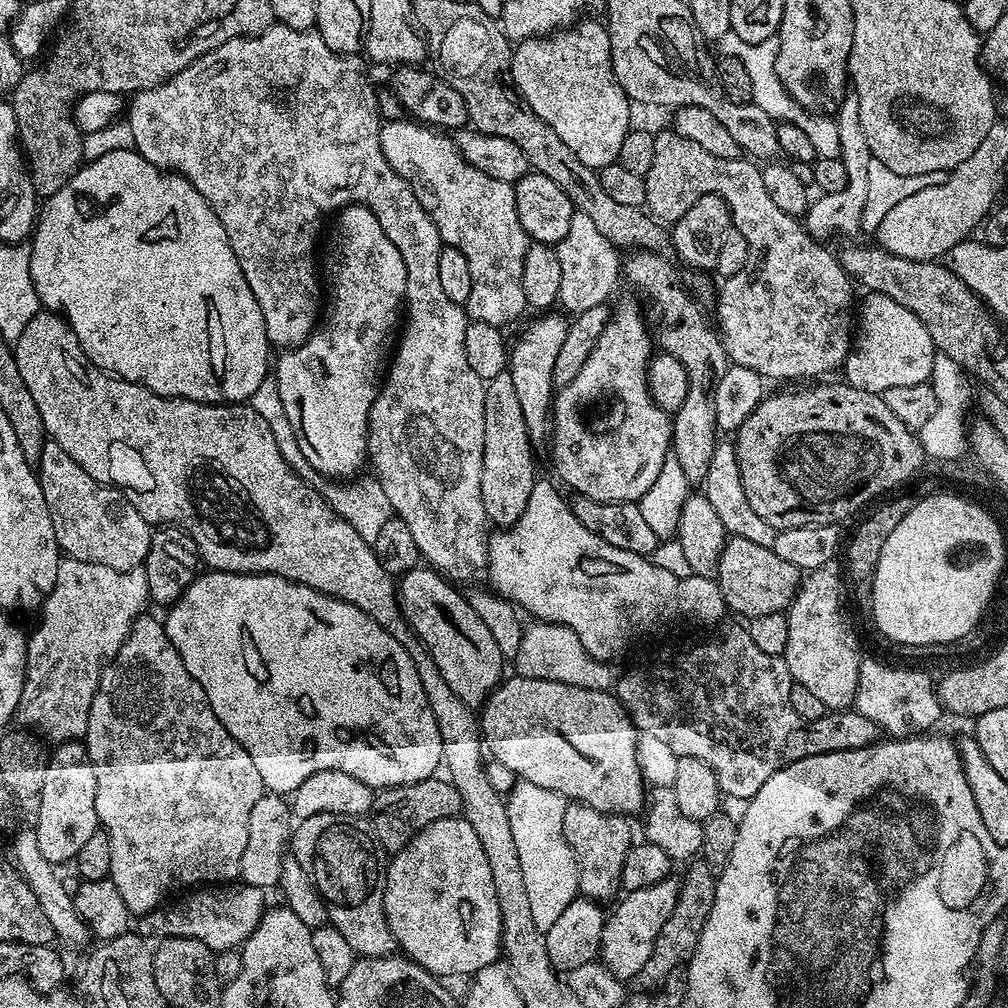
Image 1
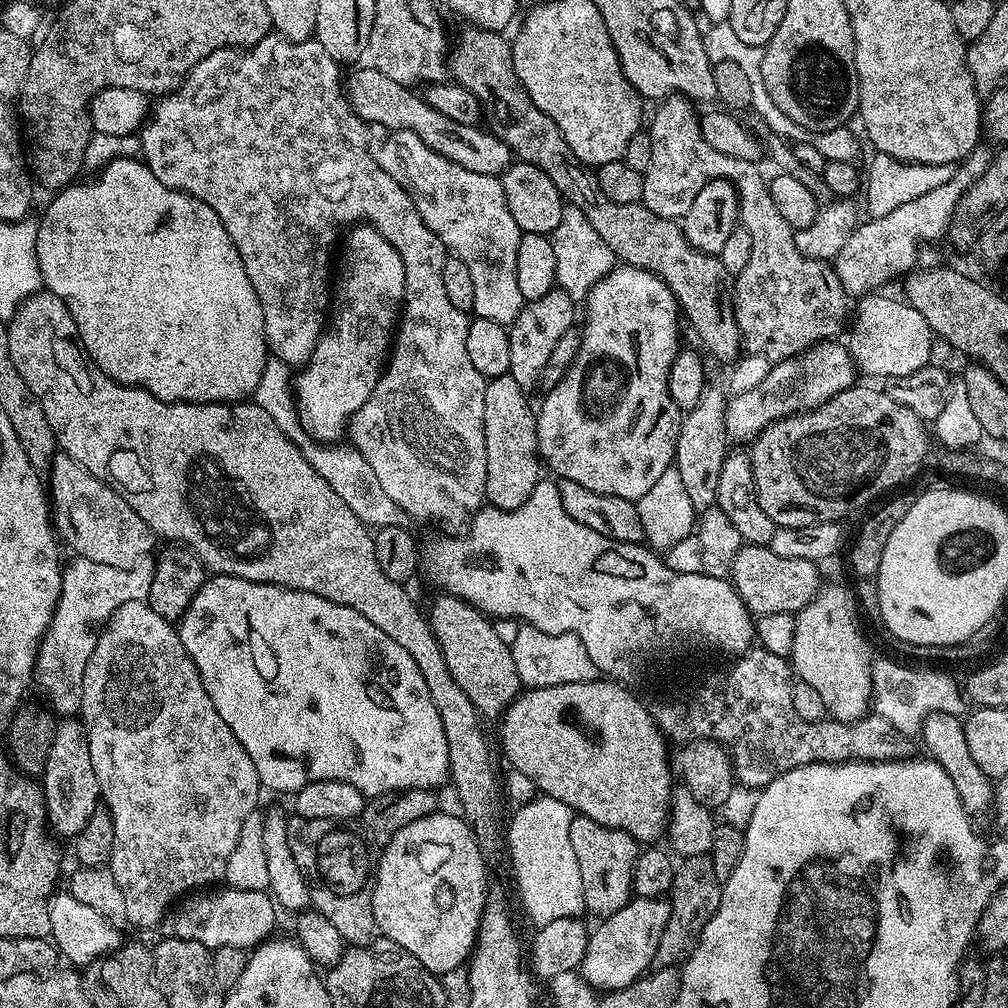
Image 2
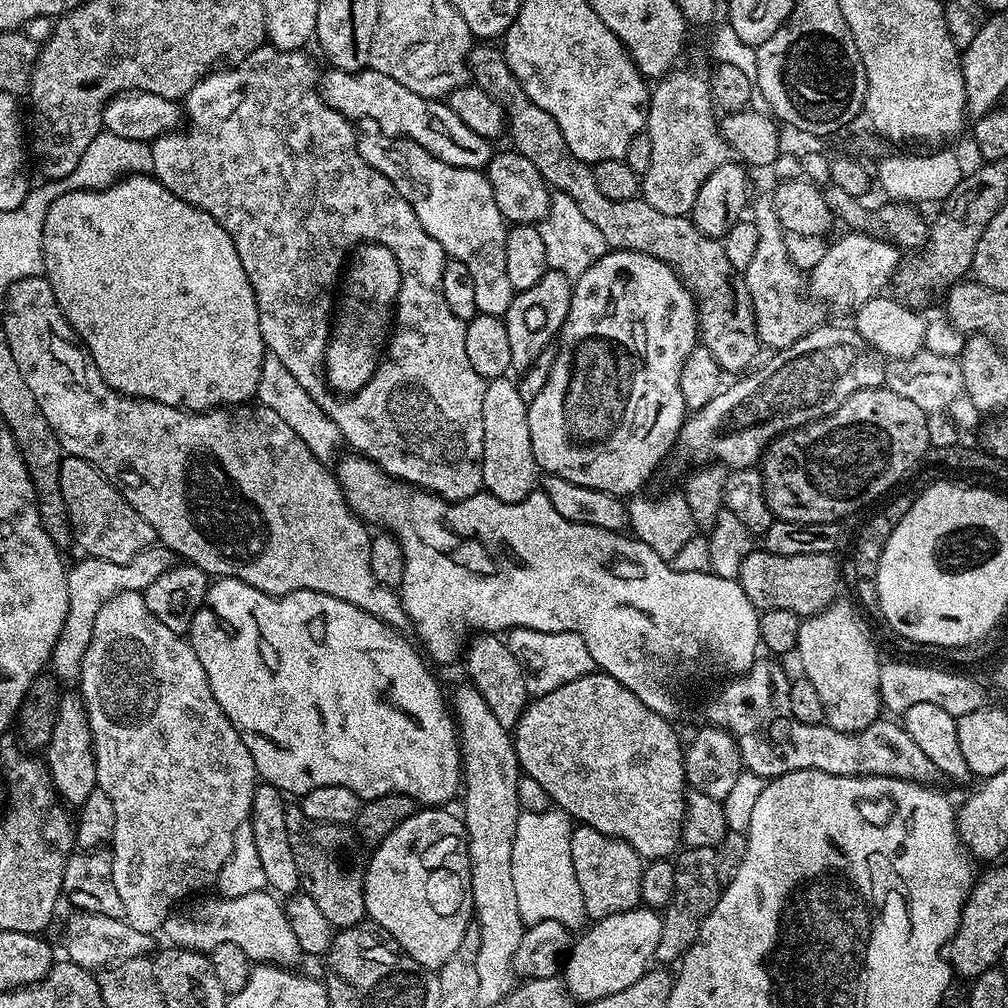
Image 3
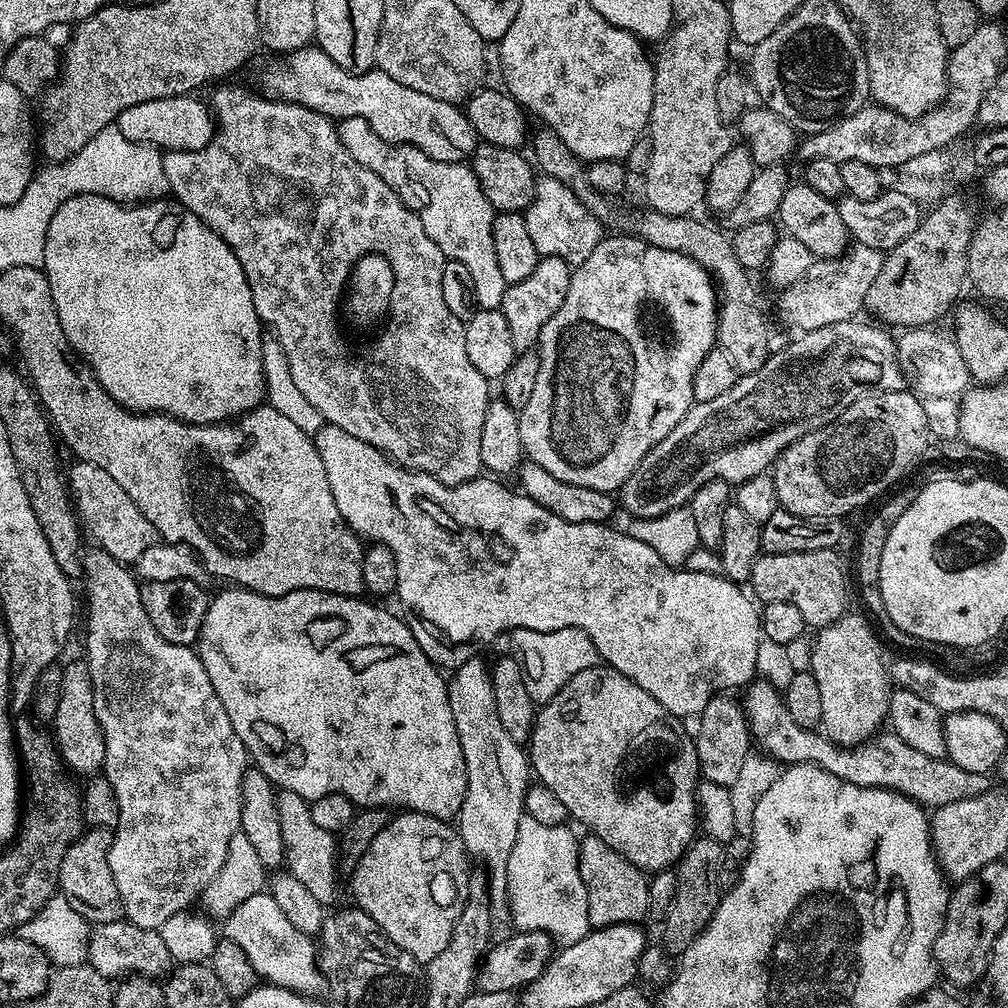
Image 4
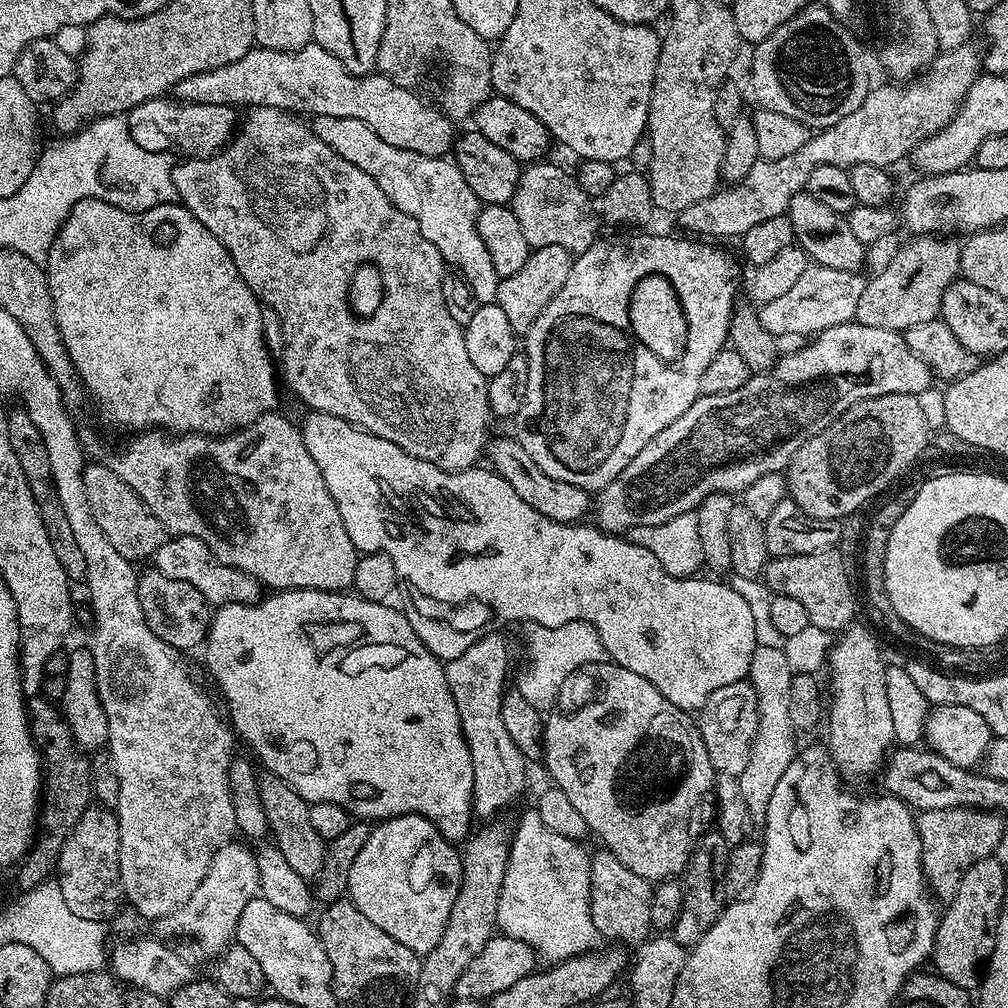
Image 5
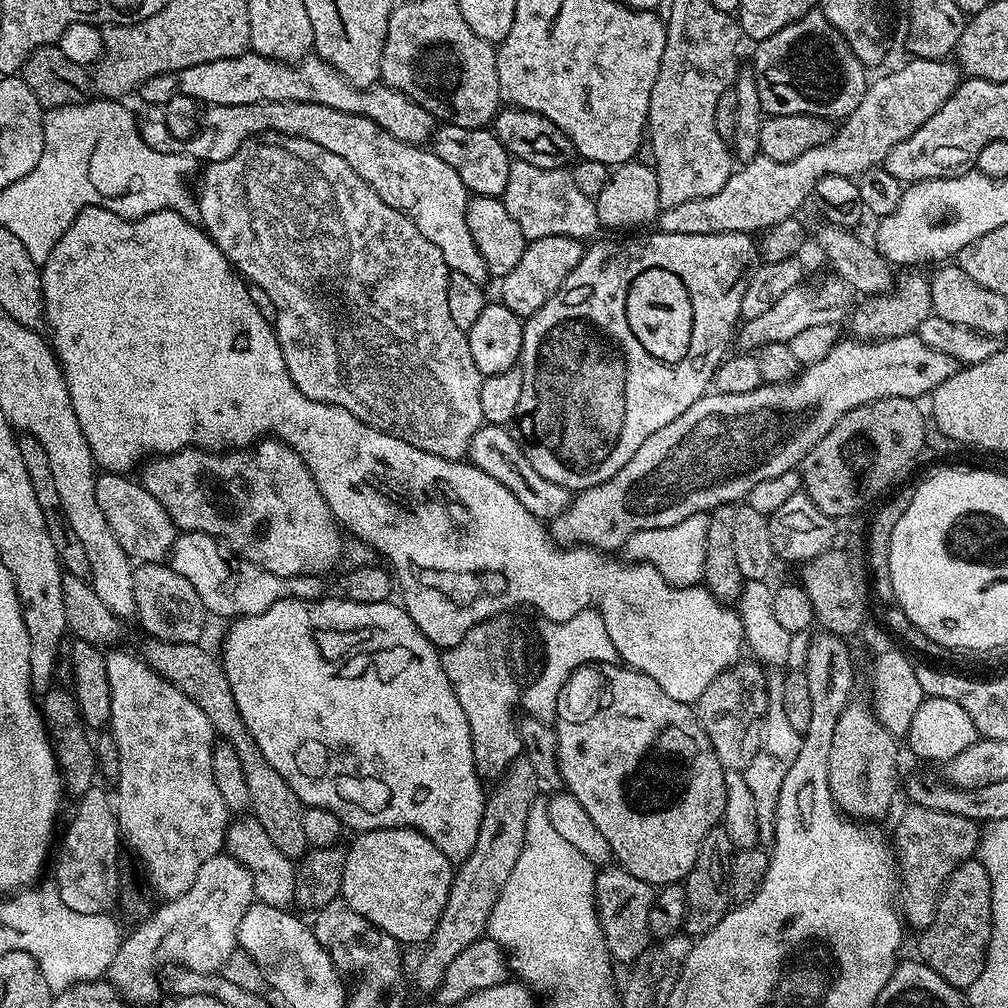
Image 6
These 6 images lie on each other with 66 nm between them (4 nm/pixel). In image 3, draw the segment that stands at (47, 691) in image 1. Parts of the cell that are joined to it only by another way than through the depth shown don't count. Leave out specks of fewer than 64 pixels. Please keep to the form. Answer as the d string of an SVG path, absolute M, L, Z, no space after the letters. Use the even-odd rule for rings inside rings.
M153 546L147 548L142 554L138 554L136 558L128 564L115 564L114 562L106 562L105 560L93 560L91 558L80 558L76 565L67 569L68 573L68 613L66 614L66 626L62 626L62 634L58 638L58 642L52 651L52 659L50 661L51 671L54 673L56 680L65 682L79 681L80 663L86 654L86 646L90 646L90 634L92 633L92 623L98 614L98 610L110 598L117 596L119 592L139 592L143 593L146 586L150 586L150 582L154 582L154 578L158 578L158 574L162 574L166 569L172 567L174 563L174 554L170 549L163 546Z

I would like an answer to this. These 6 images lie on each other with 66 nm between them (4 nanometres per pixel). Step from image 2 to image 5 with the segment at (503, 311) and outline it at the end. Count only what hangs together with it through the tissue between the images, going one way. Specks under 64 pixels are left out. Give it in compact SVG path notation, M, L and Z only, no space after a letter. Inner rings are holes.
M318 116L311 121L310 127L334 154L346 158L350 166L366 170L366 174L382 186L382 194L386 194L398 210L418 222L426 239L438 246L438 254L442 254L445 265L461 272L466 282L470 282L470 290L474 290L474 298L480 305L495 301L502 278L498 270L494 270L494 258L478 234L478 214L482 205L456 163L442 156L398 150L398 146L382 142L382 138L378 138L366 122L358 122L358 118Z

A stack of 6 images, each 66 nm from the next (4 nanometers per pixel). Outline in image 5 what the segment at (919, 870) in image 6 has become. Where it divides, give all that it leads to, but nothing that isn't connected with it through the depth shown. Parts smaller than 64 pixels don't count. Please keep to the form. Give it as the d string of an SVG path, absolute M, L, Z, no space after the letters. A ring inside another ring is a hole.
M979 808L926 810L916 816L916 829L925 881L937 901L947 902L954 898L962 874L974 862L982 862L995 853L1006 830L1006 820L994 812L981 812Z

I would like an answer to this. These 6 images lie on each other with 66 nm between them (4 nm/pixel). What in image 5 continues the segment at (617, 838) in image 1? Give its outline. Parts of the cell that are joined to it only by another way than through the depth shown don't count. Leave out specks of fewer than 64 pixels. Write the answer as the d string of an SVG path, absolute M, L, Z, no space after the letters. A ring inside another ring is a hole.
M607 850L592 852L590 856L590 918L594 918L597 937L621 945L637 946L653 931L650 922L650 898L653 885L646 878L634 874L614 854Z

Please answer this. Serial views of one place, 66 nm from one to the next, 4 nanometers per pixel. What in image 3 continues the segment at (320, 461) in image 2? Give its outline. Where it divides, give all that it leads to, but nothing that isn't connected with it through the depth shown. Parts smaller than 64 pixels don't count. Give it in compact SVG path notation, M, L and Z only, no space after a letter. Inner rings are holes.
M265 355L255 399L270 410L274 410L274 414L280 415L283 421L290 426L290 430L294 430L294 434L298 434L298 438L302 438L302 442L306 442L306 446L310 446L310 450L319 460L332 462L337 459L336 447L341 447L342 444L338 426L317 406L314 398L310 398L310 394L306 394L306 390L302 390L301 384L295 380L294 374L290 374L290 370L286 370L286 365L277 356Z

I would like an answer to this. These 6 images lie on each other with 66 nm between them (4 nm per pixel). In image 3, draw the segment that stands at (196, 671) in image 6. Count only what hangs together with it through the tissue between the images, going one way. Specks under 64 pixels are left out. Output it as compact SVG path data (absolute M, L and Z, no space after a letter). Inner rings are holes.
M289 806L286 810L286 834L290 834L290 850L294 850L294 862L300 871L300 888L314 898L318 910L326 914L333 929L361 923L366 916L364 868L362 860L356 857L357 841L353 833L343 824L314 822L306 818L298 806Z

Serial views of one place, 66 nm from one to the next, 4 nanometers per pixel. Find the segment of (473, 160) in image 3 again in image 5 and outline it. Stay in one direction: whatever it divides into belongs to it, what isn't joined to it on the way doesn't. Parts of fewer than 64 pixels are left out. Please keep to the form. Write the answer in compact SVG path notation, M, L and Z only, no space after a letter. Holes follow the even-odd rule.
M315 42L293 52L254 46L242 58L238 58L238 62L230 62L230 66L218 66L218 70L206 70L202 74L183 79L178 85L178 96L185 104L244 104L248 108L277 108L304 118L358 118L358 122L366 122L370 130L374 130L374 134L382 138L382 142L390 142L390 146L398 146L398 150L414 150L414 154L427 156L447 157L453 151L458 135L457 125L453 120L435 104L425 100L419 92L411 92L398 86L398 82L394 82L389 76L350 74L350 70L346 70L346 66L342 66L342 62L338 62L338 58L330 54L330 50Z

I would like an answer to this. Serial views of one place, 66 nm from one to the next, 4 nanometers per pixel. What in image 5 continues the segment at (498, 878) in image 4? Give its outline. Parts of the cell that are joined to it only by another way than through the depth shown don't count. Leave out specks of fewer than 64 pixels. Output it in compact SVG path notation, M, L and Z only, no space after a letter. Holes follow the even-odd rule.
M485 634L475 640L466 650L466 654L458 654L458 658L444 664L446 682L450 686L450 694L454 694L454 706L458 706L460 732L466 738L466 746L470 750L470 762L474 762L474 790L472 791L472 811L477 817L496 818L507 804L512 804L520 796L524 788L524 755L514 746L506 725L502 723L502 698L508 680L508 644L500 634Z

